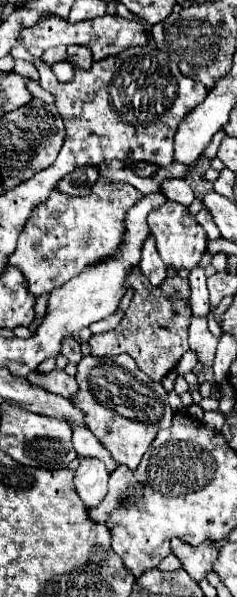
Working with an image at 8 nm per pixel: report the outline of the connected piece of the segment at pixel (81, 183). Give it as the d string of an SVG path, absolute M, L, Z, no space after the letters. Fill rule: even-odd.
M95 166L77 168L57 184L57 190L63 194L69 194L69 196L87 196L91 192L89 188L95 184L97 176L99 176L99 172Z

